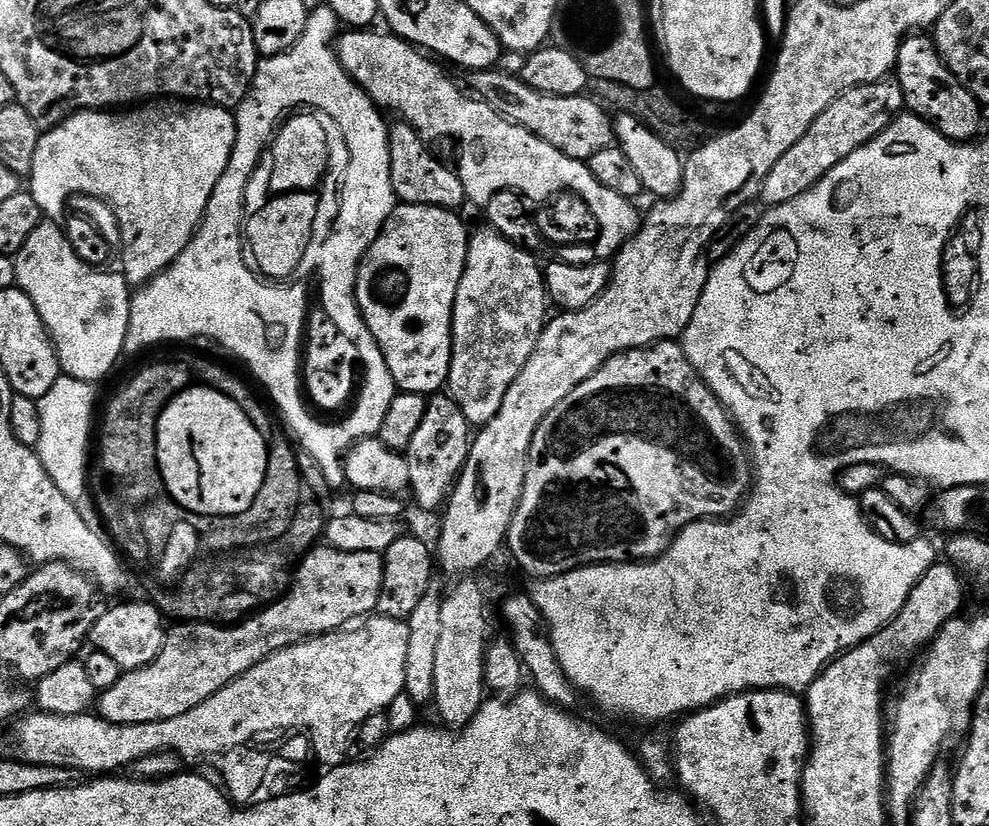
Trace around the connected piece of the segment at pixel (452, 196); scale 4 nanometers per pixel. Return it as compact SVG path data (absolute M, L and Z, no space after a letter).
M396 122L391 125L388 133L390 146L390 178L396 191L397 201L405 204L425 204L435 208L459 209L460 203L465 203L464 187L460 181L460 173L448 168L440 160L435 160L428 153L429 145L411 125Z

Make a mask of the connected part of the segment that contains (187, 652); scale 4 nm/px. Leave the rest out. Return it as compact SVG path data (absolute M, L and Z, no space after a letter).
M317 546L299 561L299 566L285 595L235 626L181 623L180 628L173 632L171 629L165 635L164 648L154 662L133 672L124 672L118 682L110 686L110 690L99 693L100 717L112 724L149 724L166 718L178 718L178 714L186 714L194 710L194 706L206 702L206 698L218 694L218 690L234 682L234 678L246 674L246 670L262 662L270 653L288 648L300 640L309 640L312 636L341 631L376 612L384 577L384 557L381 553L343 552L337 548Z

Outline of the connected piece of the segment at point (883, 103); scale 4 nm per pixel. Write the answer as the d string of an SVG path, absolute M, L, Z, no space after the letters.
M892 78L859 84L857 88L843 92L829 108L822 110L814 126L810 126L810 130L806 130L806 134L802 134L802 138L798 138L798 142L794 142L794 146L774 162L774 170L770 170L764 180L763 203L768 206L785 204L806 194L806 190L826 178L838 162L850 158L854 150L866 146L875 136L885 132L905 108L904 92Z

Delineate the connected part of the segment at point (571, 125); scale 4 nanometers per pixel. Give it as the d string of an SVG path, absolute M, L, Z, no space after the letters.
M501 70L469 71L468 80L472 83L471 91L485 104L492 105L501 113L507 114L512 123L521 124L538 138L550 142L570 158L588 161L591 156L613 147L614 120L604 113L600 104L595 104L588 94L579 96L551 96L534 90L524 83L519 75L507 76Z

